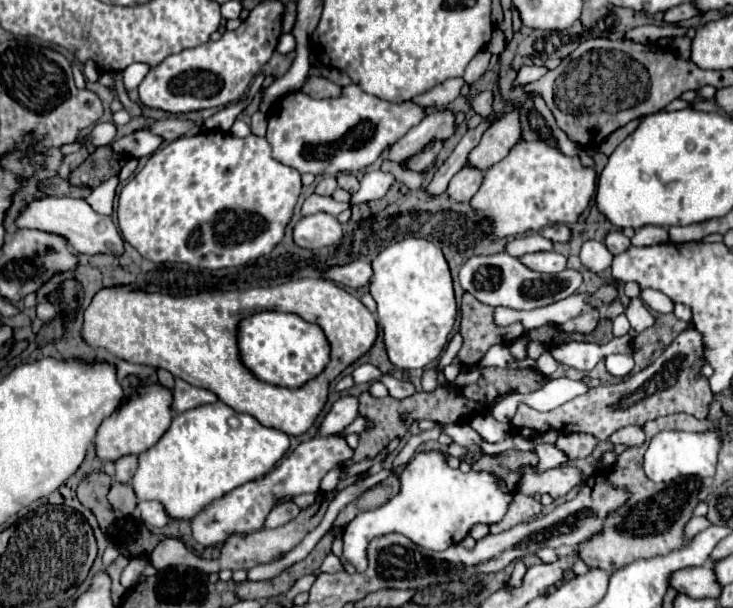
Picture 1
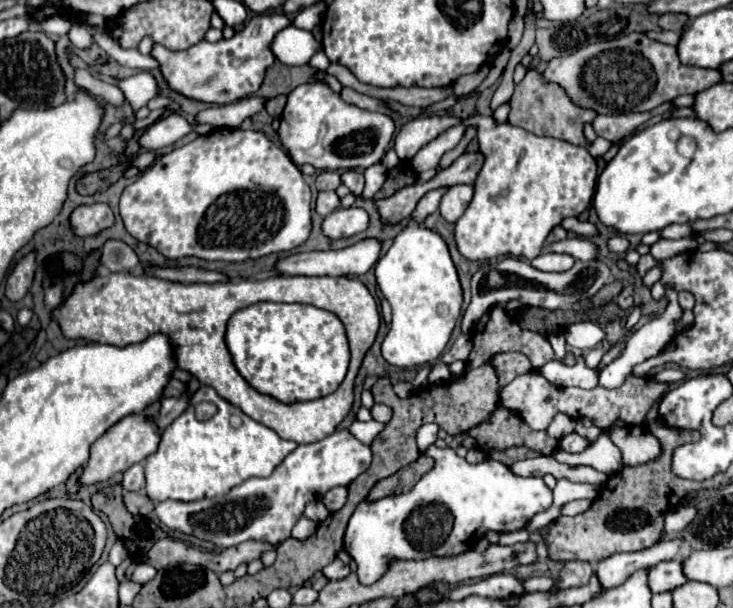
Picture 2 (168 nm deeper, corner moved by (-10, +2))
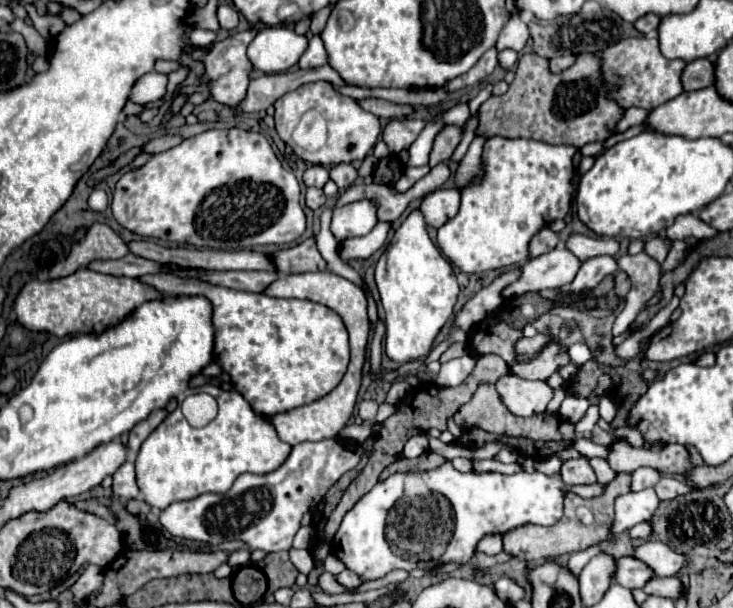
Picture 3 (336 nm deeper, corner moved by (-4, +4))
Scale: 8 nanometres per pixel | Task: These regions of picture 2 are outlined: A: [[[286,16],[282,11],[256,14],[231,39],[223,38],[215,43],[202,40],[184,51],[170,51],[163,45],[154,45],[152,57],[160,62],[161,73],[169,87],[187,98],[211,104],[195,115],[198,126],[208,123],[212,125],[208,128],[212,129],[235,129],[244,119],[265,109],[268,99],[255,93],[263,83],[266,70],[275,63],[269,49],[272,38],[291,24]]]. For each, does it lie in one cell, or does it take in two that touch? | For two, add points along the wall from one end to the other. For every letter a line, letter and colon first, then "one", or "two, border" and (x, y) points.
A: two, border (255, 94), (242, 97), (227, 104), (211, 105)

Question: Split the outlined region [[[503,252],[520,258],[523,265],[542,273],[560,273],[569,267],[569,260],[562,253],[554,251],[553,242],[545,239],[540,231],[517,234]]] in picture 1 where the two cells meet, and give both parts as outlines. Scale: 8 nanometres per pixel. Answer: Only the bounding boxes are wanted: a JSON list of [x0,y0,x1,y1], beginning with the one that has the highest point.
[[503,231,553,258],[520,250,569,274]]

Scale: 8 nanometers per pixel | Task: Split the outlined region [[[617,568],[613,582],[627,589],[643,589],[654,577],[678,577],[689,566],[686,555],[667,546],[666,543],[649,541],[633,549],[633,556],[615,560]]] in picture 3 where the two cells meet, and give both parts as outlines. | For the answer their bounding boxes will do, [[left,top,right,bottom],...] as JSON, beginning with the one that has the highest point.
[[633,539,689,577],[613,556,656,589]]

